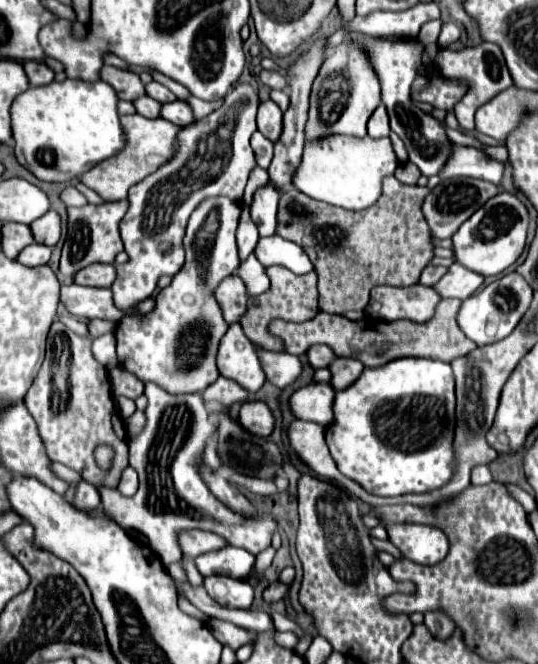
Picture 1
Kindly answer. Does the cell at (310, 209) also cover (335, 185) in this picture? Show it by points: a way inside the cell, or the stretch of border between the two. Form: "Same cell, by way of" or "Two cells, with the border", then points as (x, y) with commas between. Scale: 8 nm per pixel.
Two cells, with the border (293, 186), (317, 201), (324, 201), (329, 205), (336, 205), (349, 211), (364, 211), (377, 203), (382, 195), (383, 181), (389, 175)

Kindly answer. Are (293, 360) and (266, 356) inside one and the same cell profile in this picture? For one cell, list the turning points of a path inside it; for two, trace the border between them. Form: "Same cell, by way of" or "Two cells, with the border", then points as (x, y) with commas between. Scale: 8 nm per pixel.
Same cell, by way of (279, 367)

